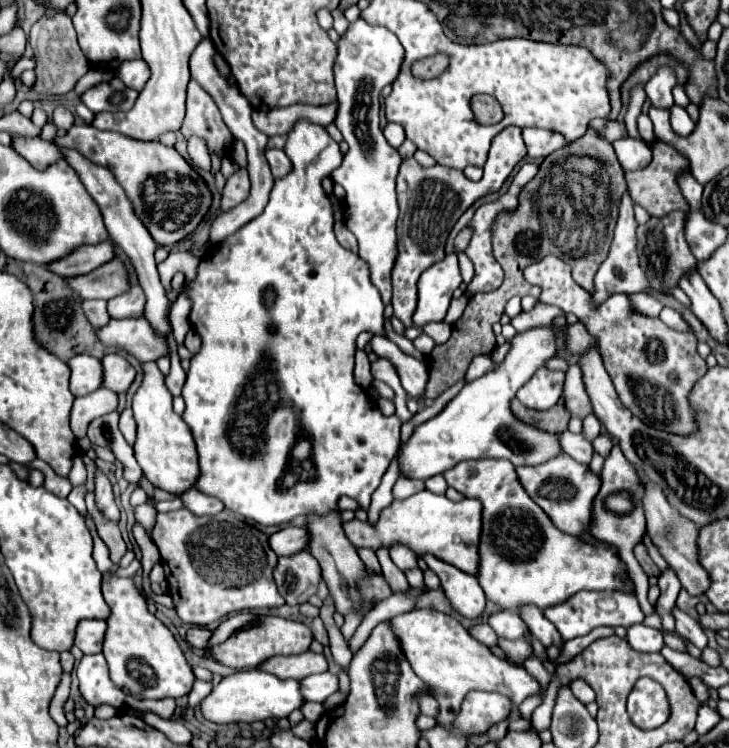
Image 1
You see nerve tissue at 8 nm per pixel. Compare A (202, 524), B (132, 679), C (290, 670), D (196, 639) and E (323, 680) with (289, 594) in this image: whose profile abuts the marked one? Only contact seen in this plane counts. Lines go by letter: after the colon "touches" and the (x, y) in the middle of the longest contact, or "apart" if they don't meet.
A: touches (276, 584)
B: apart
C: apart
D: apart
E: apart

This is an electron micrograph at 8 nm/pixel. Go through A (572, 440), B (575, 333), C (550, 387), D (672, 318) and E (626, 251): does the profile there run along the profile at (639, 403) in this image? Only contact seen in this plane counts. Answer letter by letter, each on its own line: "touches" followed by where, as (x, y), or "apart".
A: apart
B: touches (590, 331)
C: apart
D: touches (672, 327)
E: touches (607, 297)

